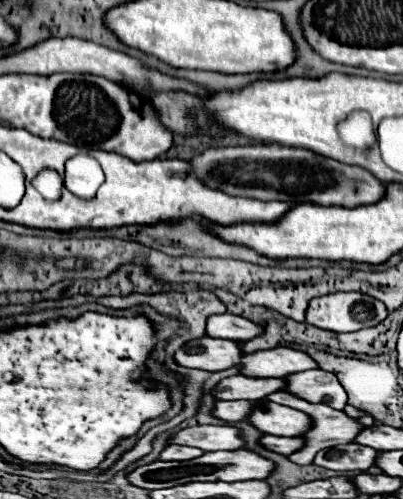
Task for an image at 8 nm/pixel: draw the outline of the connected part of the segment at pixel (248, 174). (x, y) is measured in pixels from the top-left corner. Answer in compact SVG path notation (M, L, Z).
M251 145L251 147L211 147L191 161L195 175L211 189L219 189L235 197L251 197L261 201L299 201L323 207L359 207L383 199L387 185L363 167L351 167L335 159L317 155L307 149L283 145Z

